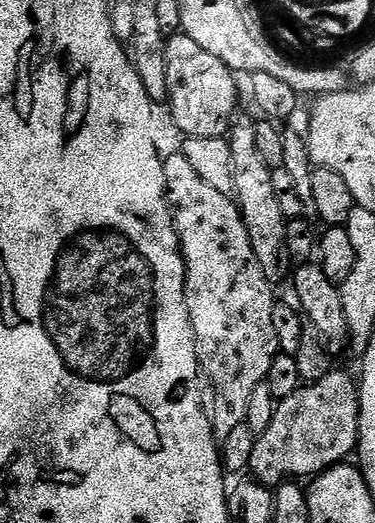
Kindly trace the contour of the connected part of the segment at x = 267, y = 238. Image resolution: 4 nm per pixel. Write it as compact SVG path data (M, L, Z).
M246 131L239 137L233 137L231 136L228 141L232 147L233 196L242 211L244 227L248 231L252 251L256 251L256 259L260 259L260 267L264 275L270 278L271 282L278 283L286 273L286 261L288 262L286 250L288 220L280 209L280 200L273 186L274 170L268 167L268 163L264 163L264 155L260 155L260 147L256 147L253 132Z

